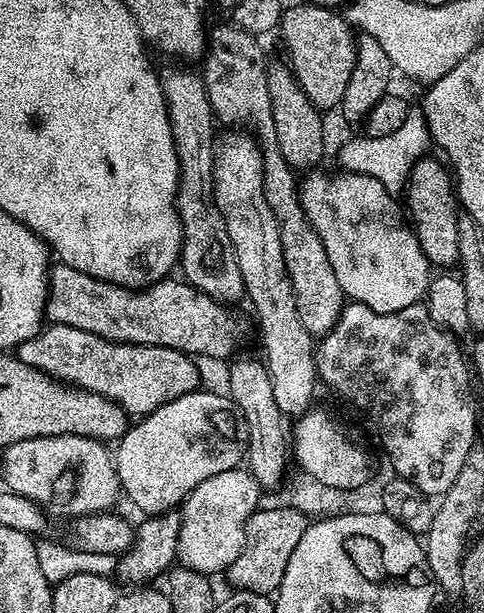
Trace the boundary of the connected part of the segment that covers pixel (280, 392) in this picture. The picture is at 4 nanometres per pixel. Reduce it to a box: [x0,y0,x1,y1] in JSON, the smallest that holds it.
[214,129,320,417]

